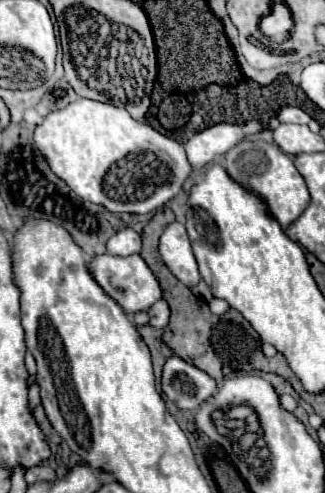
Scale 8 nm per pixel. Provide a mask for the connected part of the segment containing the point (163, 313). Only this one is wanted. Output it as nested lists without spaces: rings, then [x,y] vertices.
[[[157,300],[151,308],[149,308],[149,324],[155,328],[165,328],[169,322],[169,306],[165,300]]]

